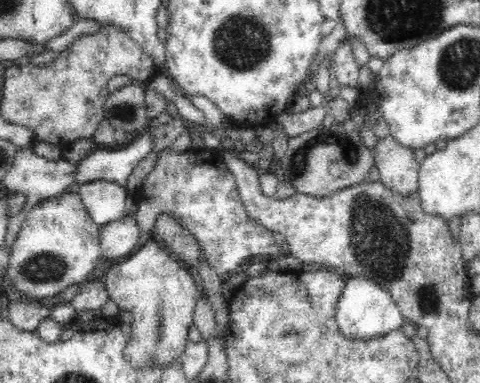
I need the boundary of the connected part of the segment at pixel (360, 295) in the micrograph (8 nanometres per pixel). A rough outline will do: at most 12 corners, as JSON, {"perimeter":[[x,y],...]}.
{"perimeter":[[346,277],[335,313],[348,339],[369,340],[407,323],[373,280]]}

